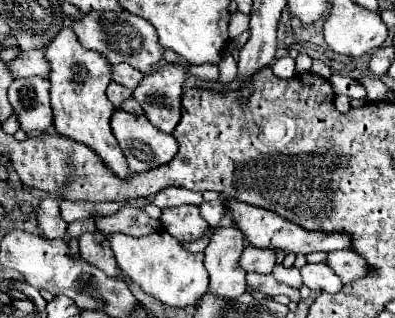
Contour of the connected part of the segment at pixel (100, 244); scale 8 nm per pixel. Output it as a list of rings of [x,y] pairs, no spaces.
[[[83,234],[79,238],[79,248],[81,248],[81,258],[87,264],[101,268],[107,276],[121,276],[113,252],[101,234]]]

